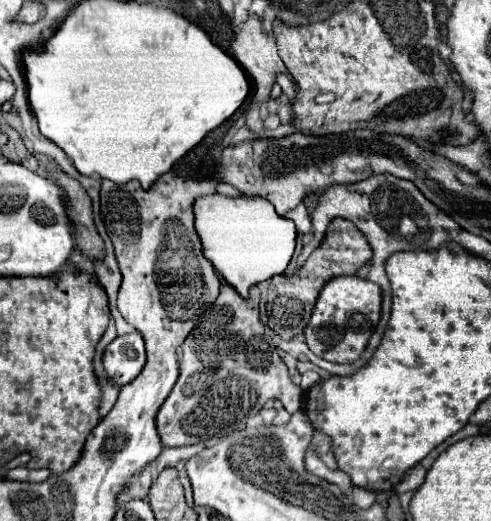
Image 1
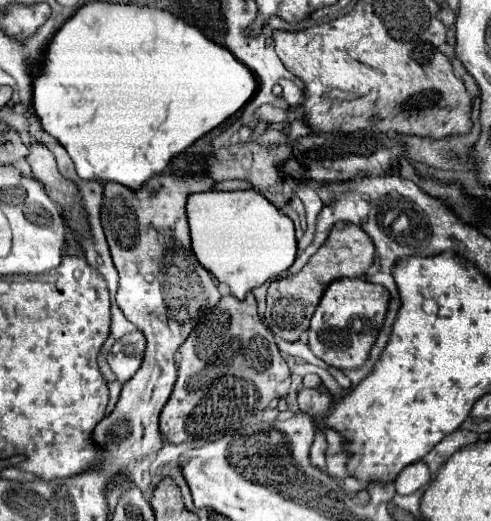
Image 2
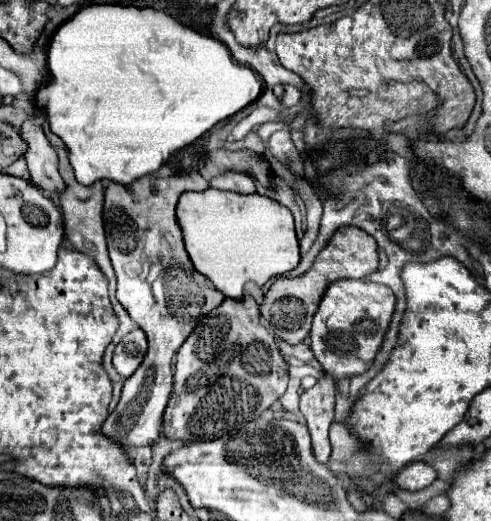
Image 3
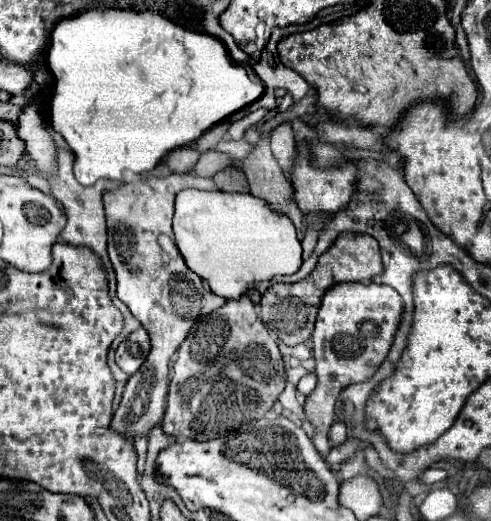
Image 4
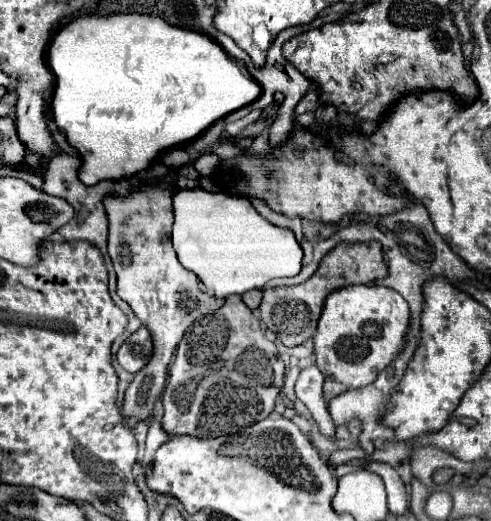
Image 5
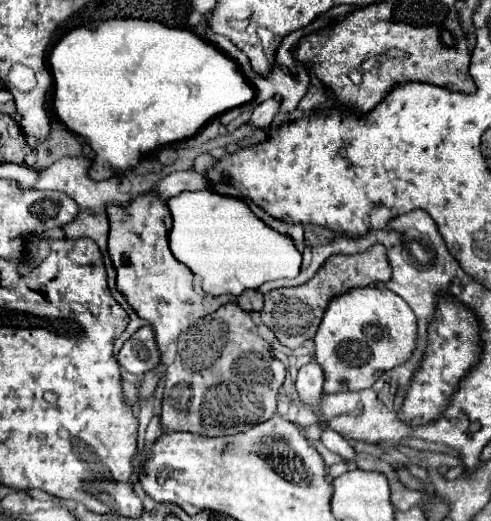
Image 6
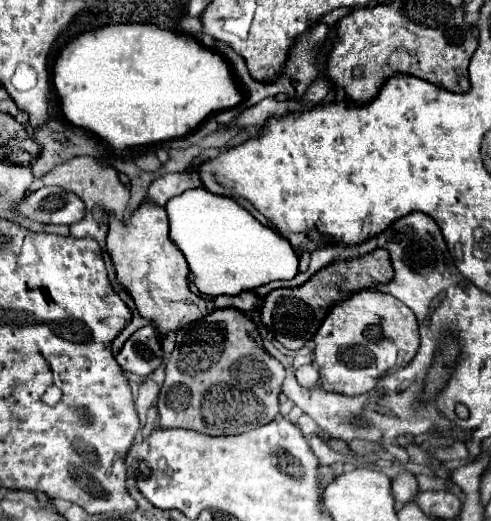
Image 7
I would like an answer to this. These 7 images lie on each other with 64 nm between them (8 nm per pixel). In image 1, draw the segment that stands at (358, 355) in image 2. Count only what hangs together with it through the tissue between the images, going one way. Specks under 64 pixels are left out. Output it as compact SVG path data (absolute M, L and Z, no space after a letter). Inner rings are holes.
M338 276L328 280L328 284L320 290L314 312L304 330L306 344L314 354L322 356L324 360L354 362L362 354L378 320L380 320L380 286L360 276Z

